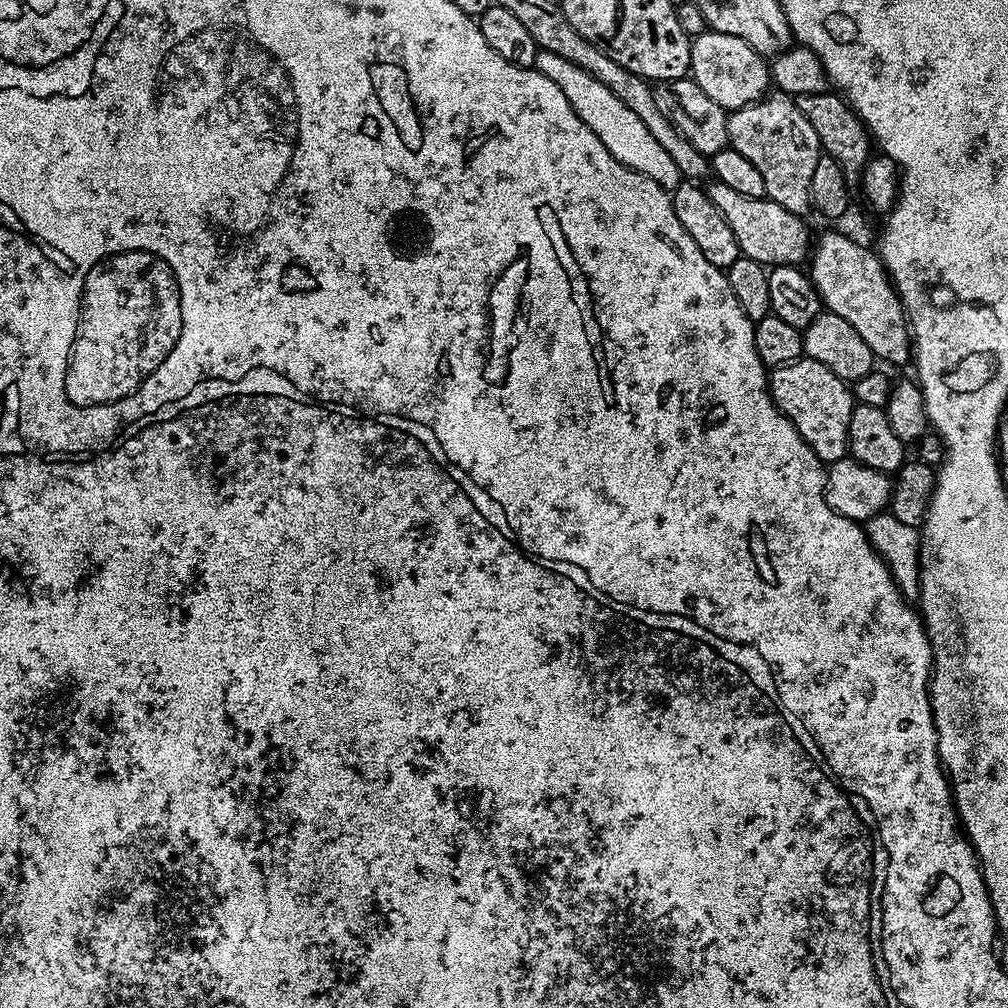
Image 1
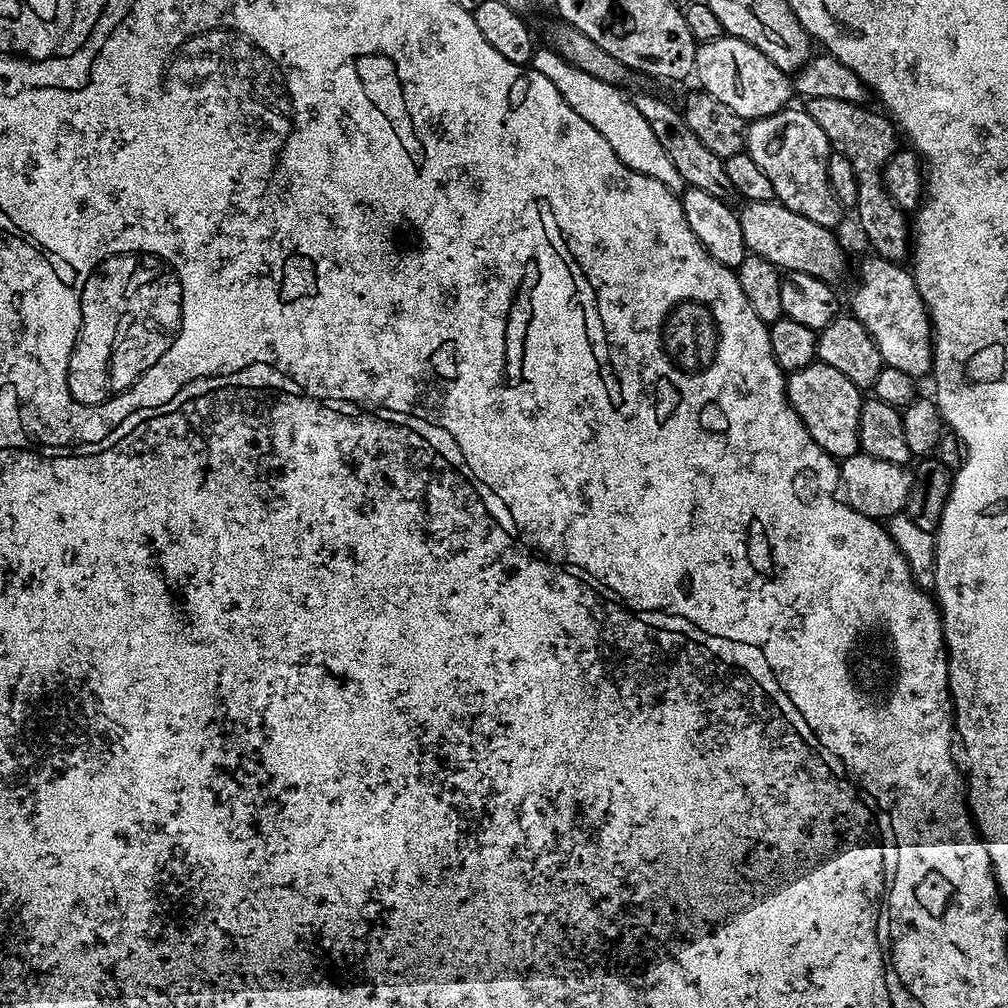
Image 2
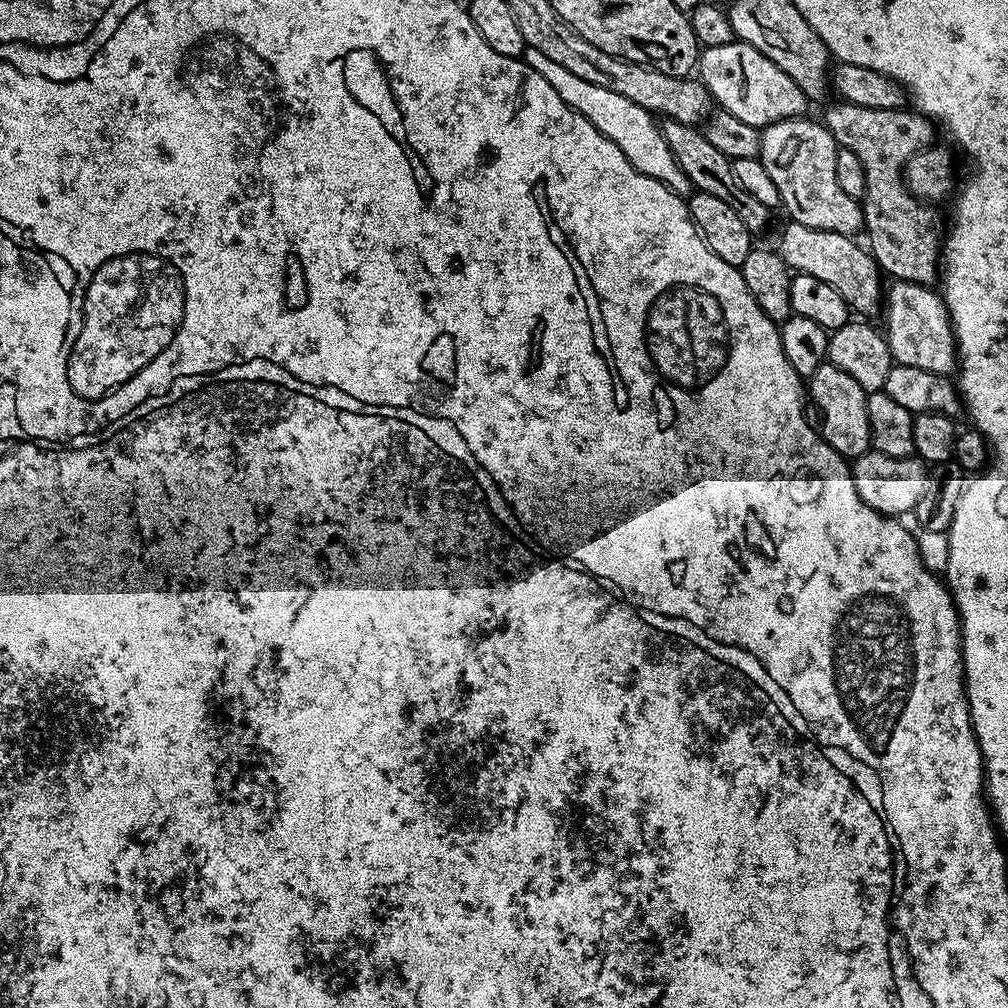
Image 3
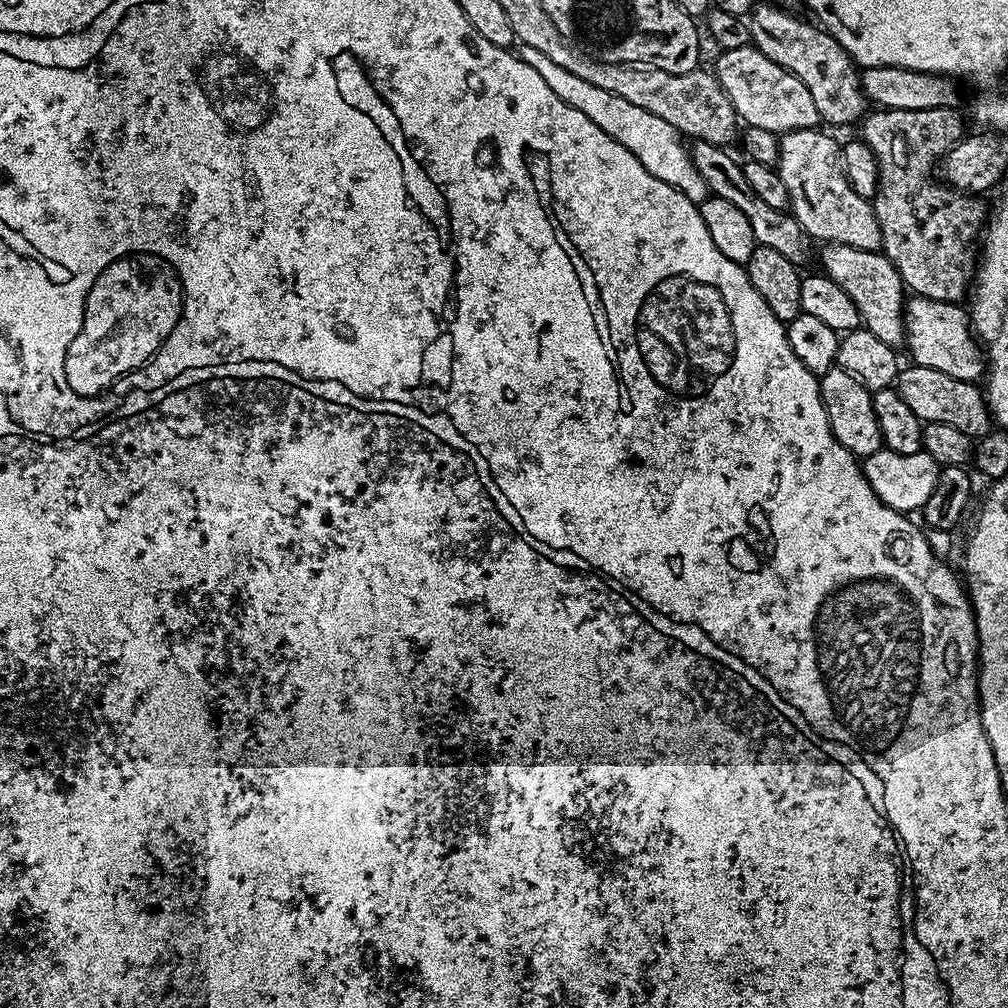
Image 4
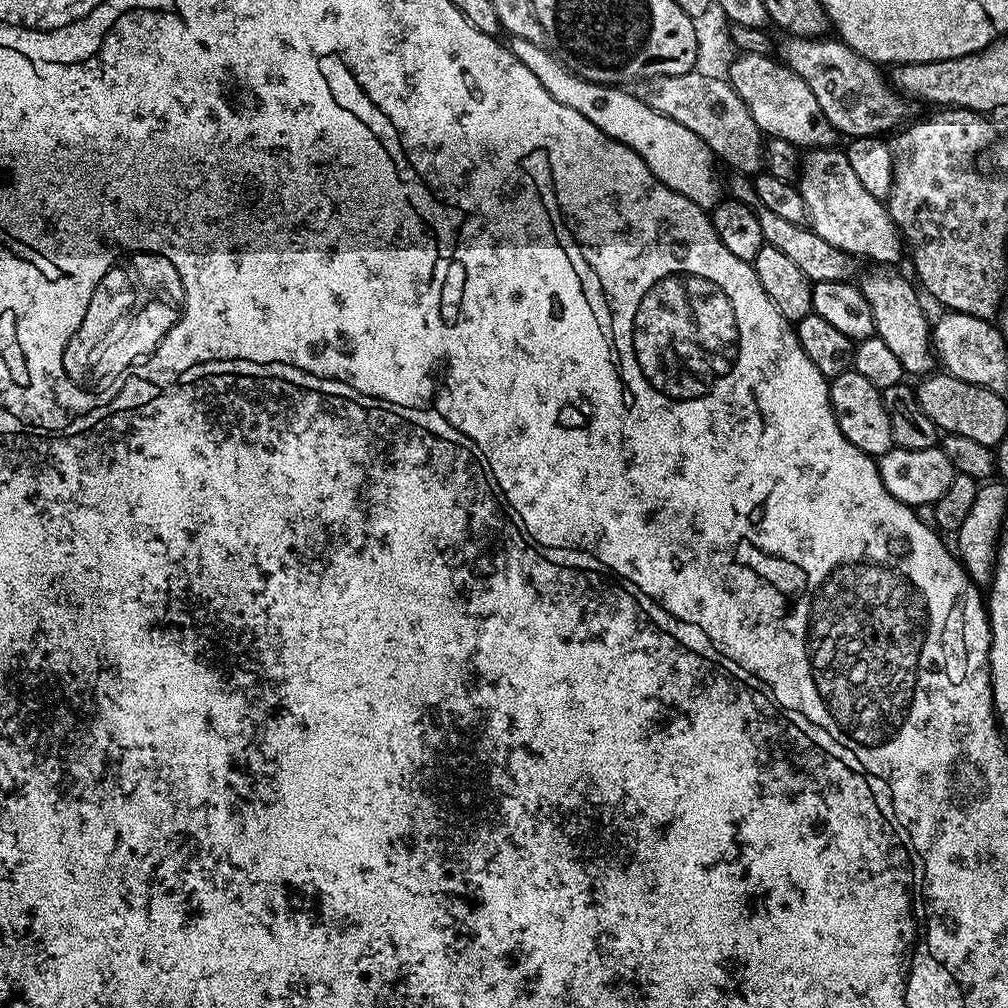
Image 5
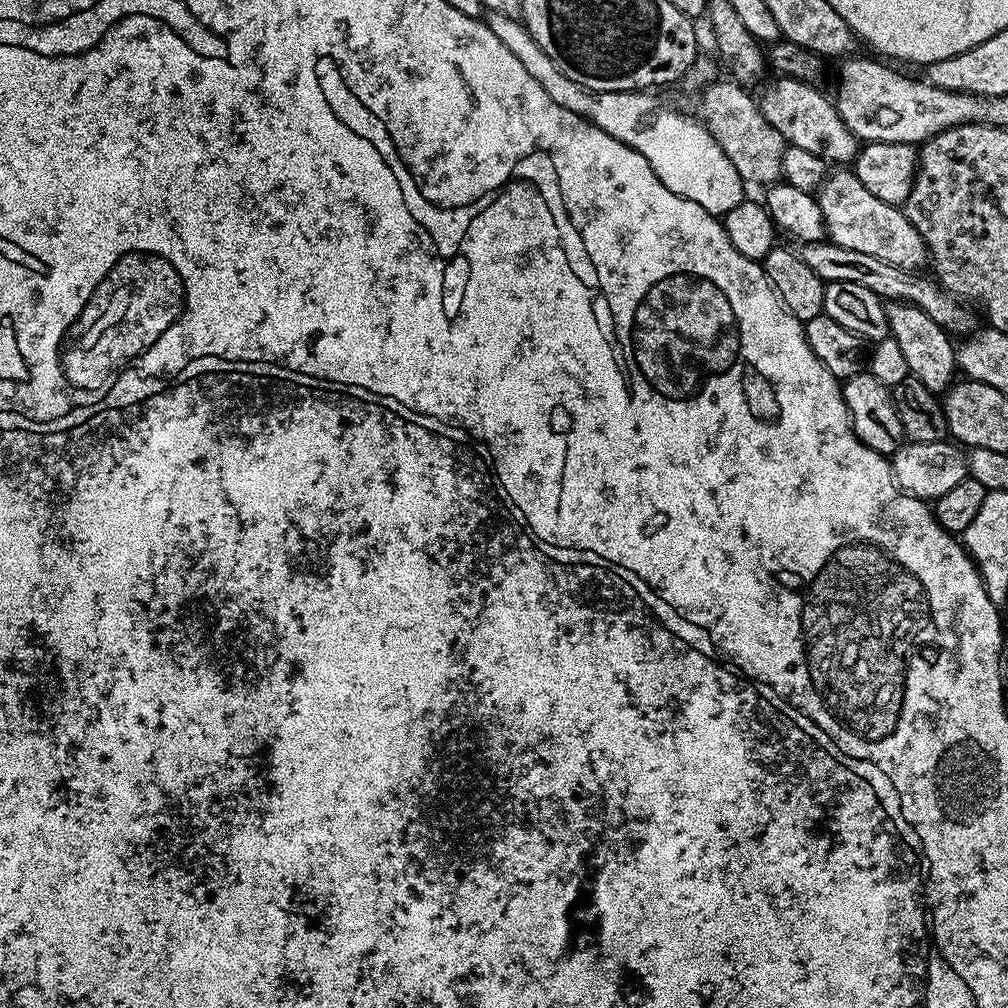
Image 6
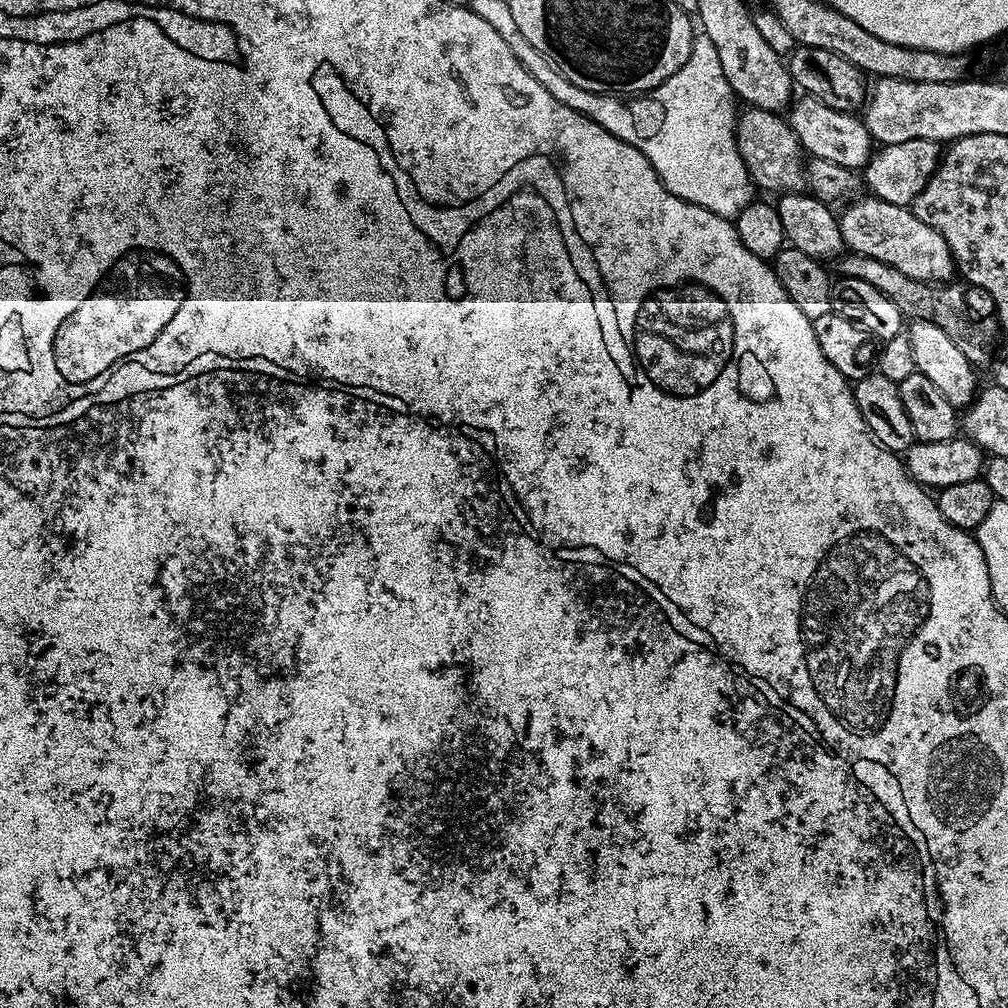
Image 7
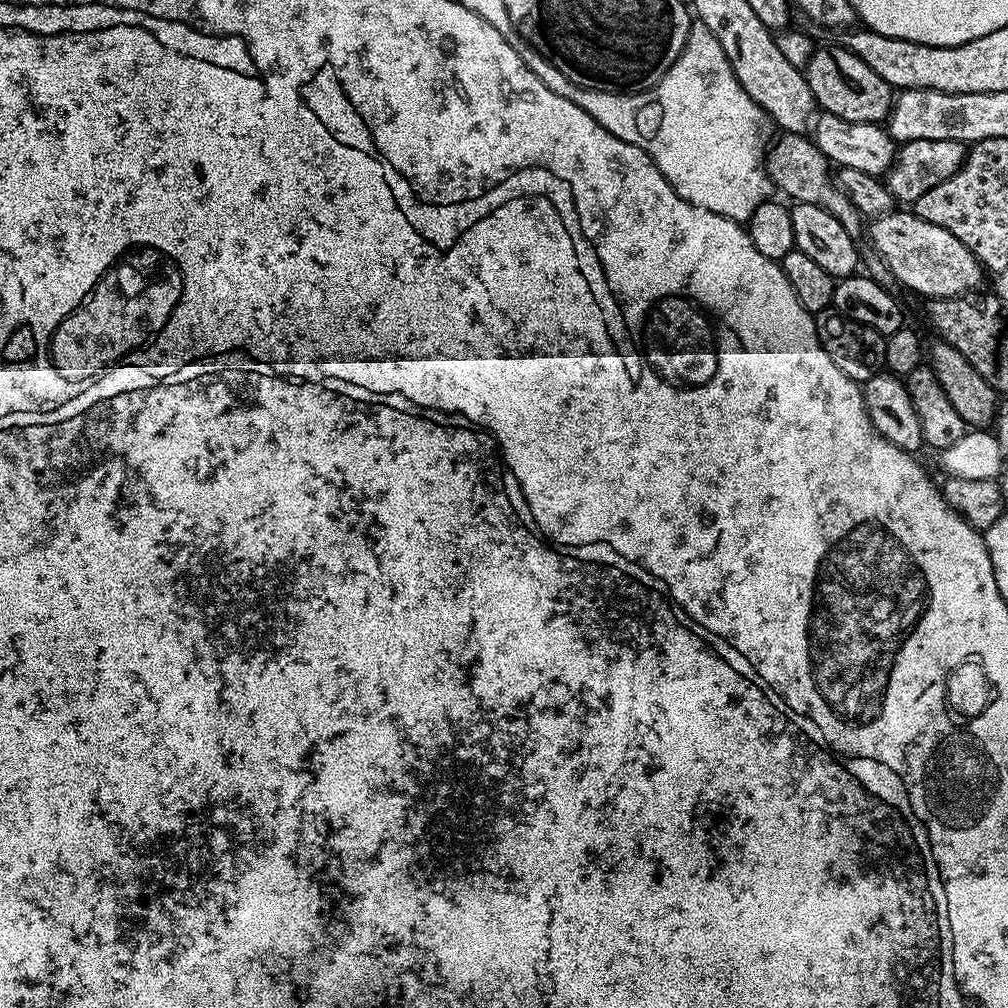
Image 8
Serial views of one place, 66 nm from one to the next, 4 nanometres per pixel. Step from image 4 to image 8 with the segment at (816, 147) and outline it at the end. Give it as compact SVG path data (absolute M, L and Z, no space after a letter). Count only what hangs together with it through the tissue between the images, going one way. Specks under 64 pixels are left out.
M893 210L885 216L875 217L867 225L866 236L872 239L871 251L887 266L891 279L905 284L923 298L950 298L975 293L980 283L985 283L986 273L977 258L950 230L926 222L912 210Z

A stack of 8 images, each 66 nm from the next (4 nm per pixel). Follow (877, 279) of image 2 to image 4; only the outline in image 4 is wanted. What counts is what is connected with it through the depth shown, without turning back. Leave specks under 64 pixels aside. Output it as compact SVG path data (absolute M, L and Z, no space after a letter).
M913 295L904 305L906 349L912 355L913 364L942 370L942 374L950 374L950 378L976 382L985 375L986 357L970 323L969 313L960 307L959 303L950 300Z

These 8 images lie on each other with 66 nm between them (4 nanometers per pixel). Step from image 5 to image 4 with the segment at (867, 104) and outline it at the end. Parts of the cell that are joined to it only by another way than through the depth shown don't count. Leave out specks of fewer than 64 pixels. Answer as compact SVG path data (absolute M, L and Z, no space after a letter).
M770 2L759 4L746 17L748 35L754 47L766 54L770 62L782 66L800 79L802 86L810 90L810 98L814 98L814 106L825 125L855 125L865 115L866 97L860 88L860 72L852 55L823 27L815 23L807 24L792 16L796 14L791 11L775 8Z

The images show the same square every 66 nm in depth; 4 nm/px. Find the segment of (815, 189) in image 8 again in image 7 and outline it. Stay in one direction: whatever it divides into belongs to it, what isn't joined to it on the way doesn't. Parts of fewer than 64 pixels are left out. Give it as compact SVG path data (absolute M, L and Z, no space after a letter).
M748 106L739 113L735 129L738 154L742 154L742 162L757 189L780 194L799 192L805 187L806 153L783 115Z

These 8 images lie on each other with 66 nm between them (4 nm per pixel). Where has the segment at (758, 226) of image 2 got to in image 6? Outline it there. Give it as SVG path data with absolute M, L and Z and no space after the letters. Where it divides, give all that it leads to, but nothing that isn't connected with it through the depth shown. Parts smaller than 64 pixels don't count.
M892 302L887 305L887 309L888 330L906 358L908 375L918 378L918 382L922 382L922 386L926 386L931 392L947 392L958 376L956 347L953 341L948 341L951 340L949 333L942 326L938 326L938 322L930 318L930 314L918 310L912 304Z

